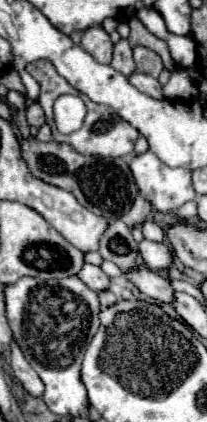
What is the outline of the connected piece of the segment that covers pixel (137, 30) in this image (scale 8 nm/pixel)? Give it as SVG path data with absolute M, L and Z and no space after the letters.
M132 17L128 23L130 23L130 37L128 37L130 45L132 45L132 47L142 45L142 47L148 47L148 49L156 51L156 53L160 55L164 67L172 71L172 69L174 69L174 61L172 61L172 57L170 57L170 51L168 51L166 43L160 41L158 37L154 37L150 31L146 31L146 27L144 27L136 17Z

